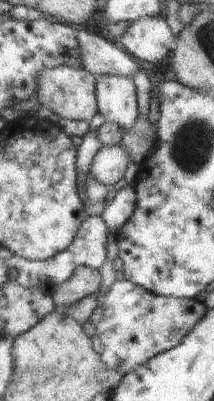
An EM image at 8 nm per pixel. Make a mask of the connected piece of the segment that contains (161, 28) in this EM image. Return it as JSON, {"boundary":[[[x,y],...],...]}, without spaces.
{"boundary":[[[144,16],[129,24],[125,33],[118,37],[117,44],[137,60],[155,64],[169,54],[171,42],[176,38],[165,19]]]}

